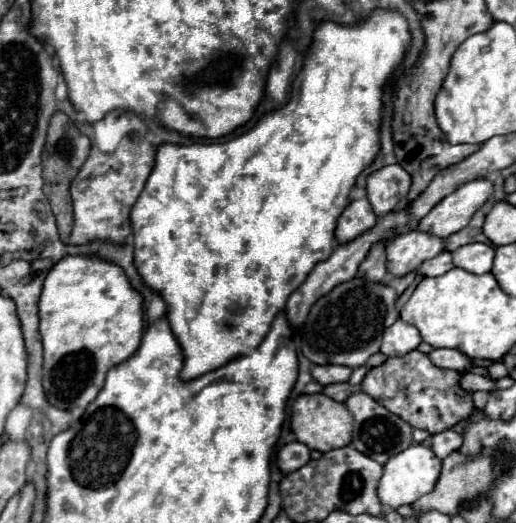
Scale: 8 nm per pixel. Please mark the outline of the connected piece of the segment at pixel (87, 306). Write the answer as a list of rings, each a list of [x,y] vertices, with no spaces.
[[[65,257],[45,277],[39,299],[39,333],[43,339],[43,387],[47,401],[57,409],[85,409],[105,385],[105,375],[111,367],[121,365],[135,355],[143,337],[143,299],[125,277],[123,269],[97,257]]]

